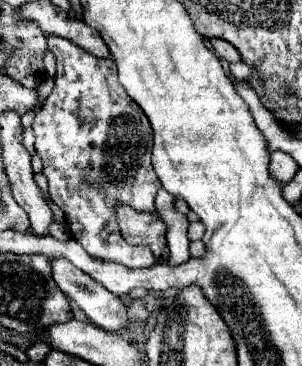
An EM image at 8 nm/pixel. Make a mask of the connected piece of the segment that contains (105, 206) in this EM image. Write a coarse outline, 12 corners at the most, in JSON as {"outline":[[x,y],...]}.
{"outline":[[46,34],[34,118],[50,198],[96,260],[148,268],[152,128],[116,64]]}

